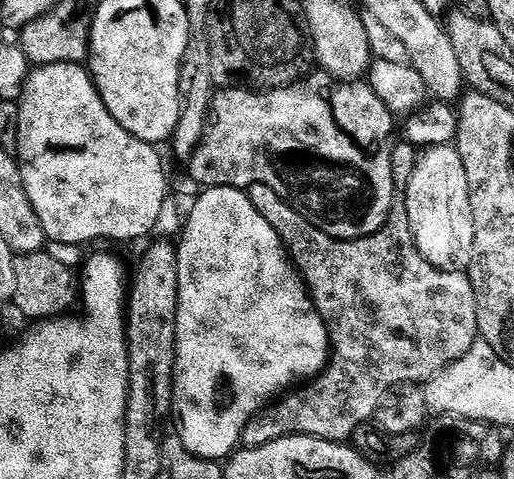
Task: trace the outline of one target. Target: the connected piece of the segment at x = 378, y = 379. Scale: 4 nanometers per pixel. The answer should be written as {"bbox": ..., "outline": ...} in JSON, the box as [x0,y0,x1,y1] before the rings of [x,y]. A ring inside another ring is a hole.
{"bbox":[240,140,479,450],"outline":[[[404,140],[393,148],[393,207],[389,218],[375,232],[366,238],[356,238],[350,242],[339,242],[327,236],[319,228],[312,226],[290,202],[276,194],[267,184],[248,187],[251,204],[259,211],[259,216],[279,232],[281,243],[290,256],[302,280],[309,287],[309,296],[317,305],[317,311],[329,333],[331,357],[329,365],[308,384],[286,393],[280,400],[266,405],[243,428],[240,445],[246,450],[271,444],[287,436],[311,436],[328,442],[348,443],[355,428],[366,425],[372,419],[375,408],[383,392],[392,386],[402,384],[424,384],[434,378],[440,370],[459,360],[479,340],[477,332],[477,301],[473,285],[468,276],[461,278],[461,286],[449,286],[450,275],[435,268],[419,252],[411,224],[407,216],[405,193],[407,184],[417,167],[418,147]]]}

